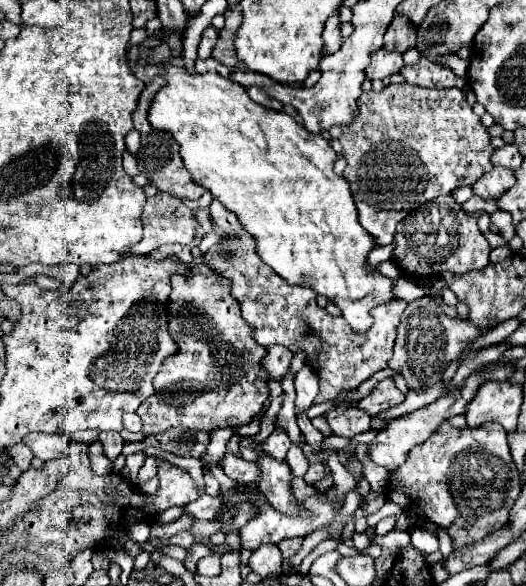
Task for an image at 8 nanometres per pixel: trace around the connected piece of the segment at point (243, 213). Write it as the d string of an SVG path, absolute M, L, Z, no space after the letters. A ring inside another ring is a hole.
M171 64L163 66L161 70L161 76L167 80L167 84L155 94L153 102L151 102L151 108L149 108L149 124L151 128L155 130L161 130L161 132L169 132L173 134L173 138L179 142L181 150L181 158L183 158L183 164L185 168L189 170L191 178L195 180L195 184L201 184L203 188L207 188L213 198L217 198L227 210L235 212L235 216L239 218L239 222L243 224L243 228L257 240L257 254L261 256L261 260L265 264L269 264L283 280L287 280L289 284L299 284L299 286L309 286L313 288L317 294L325 296L329 302L333 302L335 306L339 306L343 318L349 322L349 326L355 330L355 332L365 332L371 324L373 324L373 316L371 316L371 310L379 304L387 304L389 300L393 300L393 294L391 294L391 288L393 288L393 280L391 278L385 278L383 274L379 274L377 270L367 270L365 268L365 262L367 262L367 254L369 250L373 250L375 246L375 240L359 226L359 218L357 218L357 208L353 204L353 196L349 192L349 186L347 186L347 180L337 176L333 172L333 164L337 160L337 154L335 150L331 148L331 144L319 136L319 134L311 134L305 130L305 126L297 124L295 118L291 118L289 114L285 112L275 112L275 110L269 110L269 108L263 108L259 104L255 104L249 96L247 96L247 90L215 72L205 72L205 74L199 74L199 72L189 72L185 68L175 68Z

